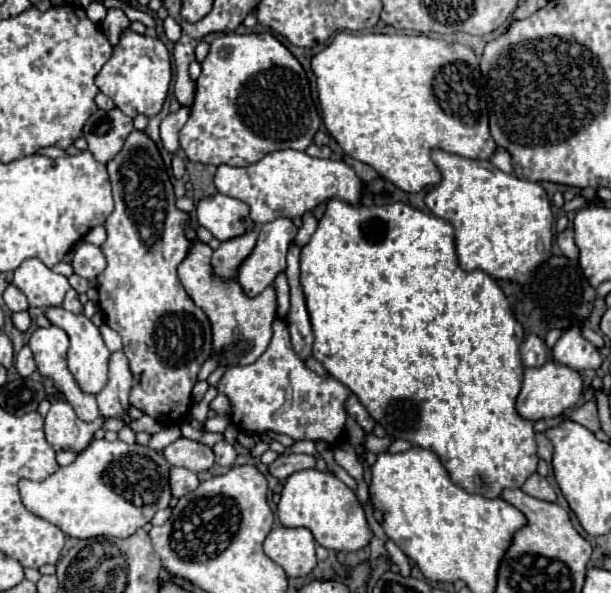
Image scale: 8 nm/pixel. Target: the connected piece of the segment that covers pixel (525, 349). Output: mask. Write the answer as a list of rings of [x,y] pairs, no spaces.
[[[529,334],[521,344],[521,358],[525,366],[541,366],[549,358],[549,350],[539,336]]]

